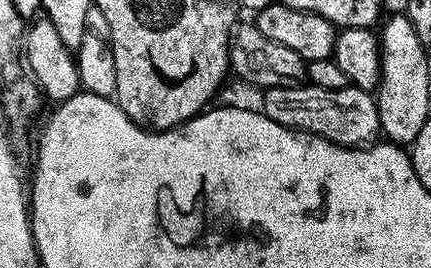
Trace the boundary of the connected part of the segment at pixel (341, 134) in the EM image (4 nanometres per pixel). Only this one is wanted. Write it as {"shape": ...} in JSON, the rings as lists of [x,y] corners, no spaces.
{"shape":[[[309,85],[268,87],[261,92],[262,114],[280,125],[296,131],[307,131],[325,139],[333,139],[342,147],[364,147],[373,144],[382,130],[378,116],[378,100],[371,92],[353,85],[344,89],[320,89]]]}

